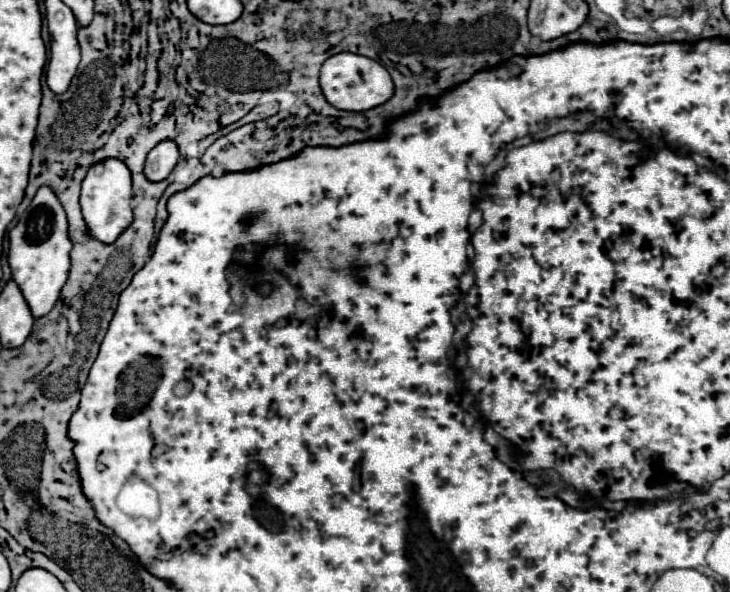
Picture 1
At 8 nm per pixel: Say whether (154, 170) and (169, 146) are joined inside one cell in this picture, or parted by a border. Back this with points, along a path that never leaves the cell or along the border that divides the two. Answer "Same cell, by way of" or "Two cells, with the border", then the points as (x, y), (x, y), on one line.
Same cell, by way of (165, 163)

